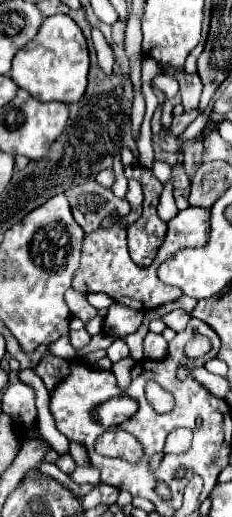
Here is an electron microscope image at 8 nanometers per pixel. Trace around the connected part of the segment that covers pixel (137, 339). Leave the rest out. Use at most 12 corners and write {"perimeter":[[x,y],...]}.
{"perimeter":[[148,321],[136,333],[124,337],[131,357],[140,361],[143,355],[144,335],[148,333]]}

